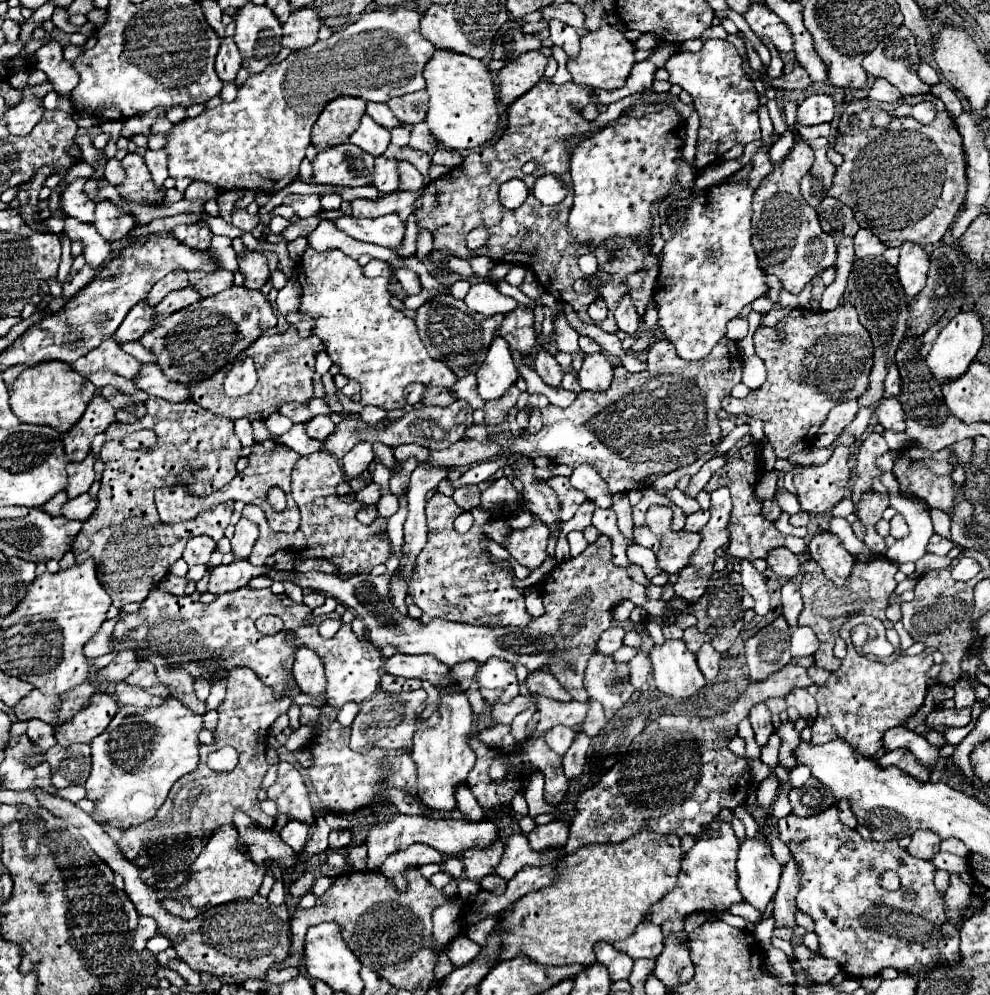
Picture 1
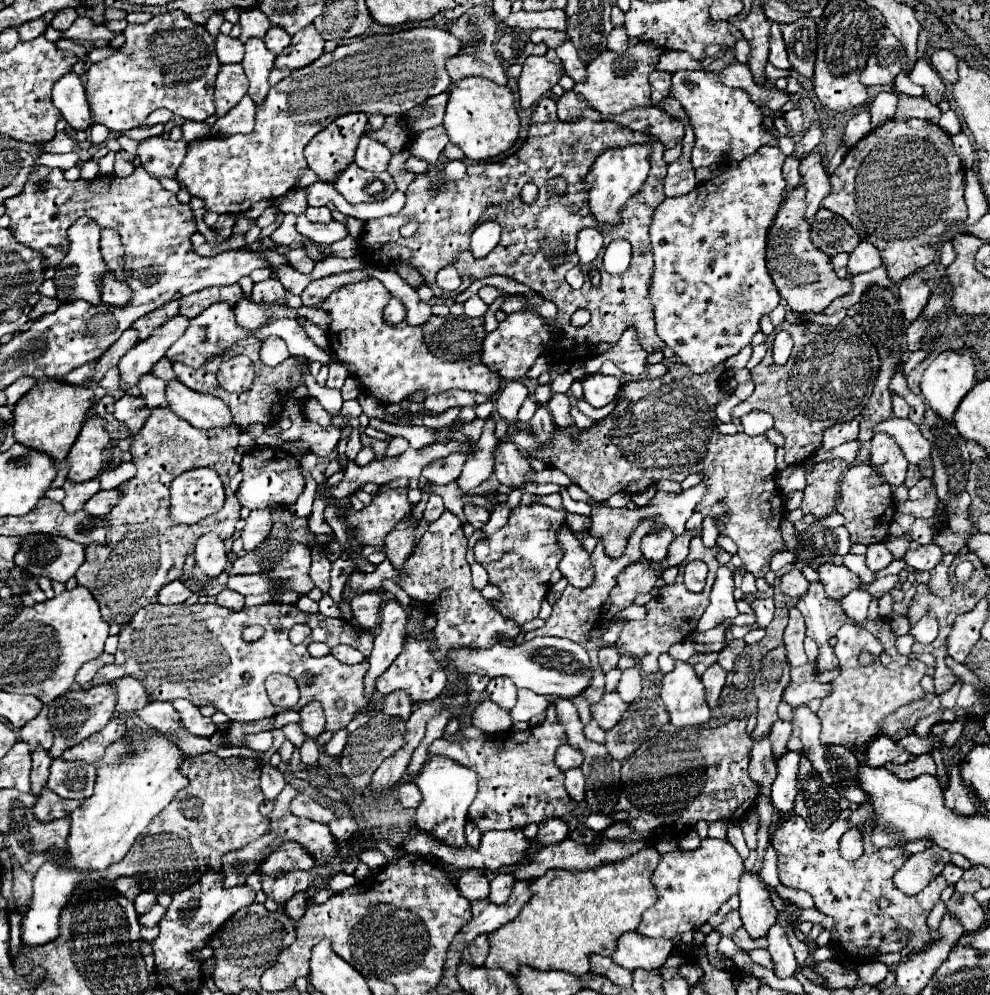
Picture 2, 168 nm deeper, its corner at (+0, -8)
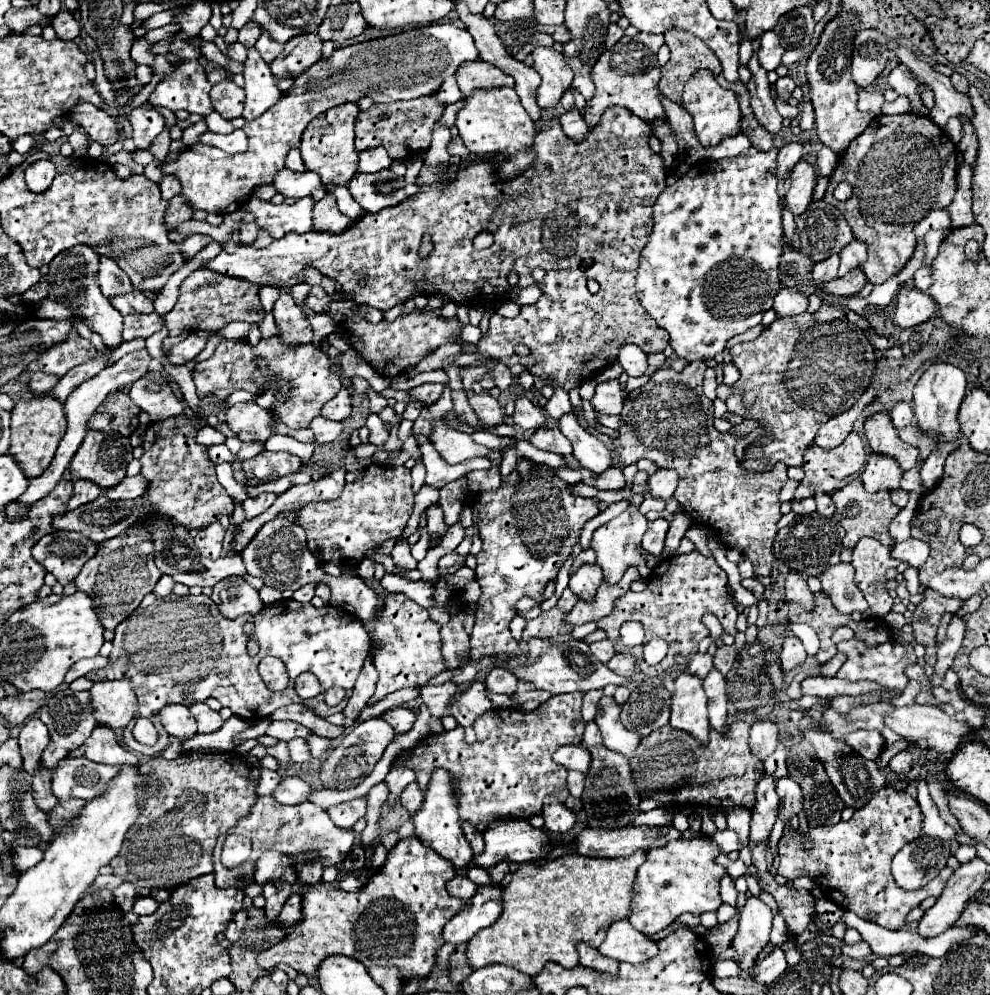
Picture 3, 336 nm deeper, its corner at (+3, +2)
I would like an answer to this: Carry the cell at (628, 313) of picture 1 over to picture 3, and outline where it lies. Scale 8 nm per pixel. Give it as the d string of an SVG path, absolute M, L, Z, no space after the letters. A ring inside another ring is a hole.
M631 343L621 345L617 361L631 377L641 377L647 371L647 355L637 345Z

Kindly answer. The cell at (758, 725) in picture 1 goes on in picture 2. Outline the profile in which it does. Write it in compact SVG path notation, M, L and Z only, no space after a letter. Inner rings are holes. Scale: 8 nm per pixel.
M760 739L754 743L748 773L750 773L750 779L760 787L760 793L764 797L770 797L770 787L776 779L776 763L772 759L770 739Z

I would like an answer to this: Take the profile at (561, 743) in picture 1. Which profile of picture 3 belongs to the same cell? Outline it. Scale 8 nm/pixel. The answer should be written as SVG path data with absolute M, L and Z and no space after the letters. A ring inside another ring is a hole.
M567 745L567 747L561 747L557 749L557 753L553 755L553 761L561 763L563 767L567 769L575 769L575 771L581 771L581 773L587 773L589 769L589 761L591 761L591 755L585 747L581 745Z

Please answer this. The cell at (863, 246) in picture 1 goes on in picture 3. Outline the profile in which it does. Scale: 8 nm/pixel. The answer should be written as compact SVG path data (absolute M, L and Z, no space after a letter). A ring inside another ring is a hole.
M853 239L841 253L841 265L839 265L839 277L843 277L845 273L849 273L851 269L857 269L865 263L865 257L867 257L867 245L863 241L857 241Z

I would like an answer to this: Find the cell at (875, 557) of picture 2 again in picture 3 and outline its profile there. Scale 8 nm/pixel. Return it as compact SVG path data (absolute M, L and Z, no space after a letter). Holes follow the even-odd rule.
M865 537L853 549L855 581L863 591L873 615L887 615L893 605L893 597L885 589L885 571L897 567L899 561L891 557L891 547L881 545L881 541Z

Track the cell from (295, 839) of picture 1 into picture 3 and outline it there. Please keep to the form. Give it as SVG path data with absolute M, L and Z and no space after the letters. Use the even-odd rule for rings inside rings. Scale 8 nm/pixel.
M265 851L257 865L255 865L255 877L257 883L267 883L267 881L287 881L287 883L295 883L297 881L297 871L293 869L293 863L289 861L289 857L283 857L283 853L277 851Z

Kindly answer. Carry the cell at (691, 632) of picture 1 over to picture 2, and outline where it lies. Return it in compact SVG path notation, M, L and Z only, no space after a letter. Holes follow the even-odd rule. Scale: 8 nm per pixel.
M698 653L698 655L694 655L694 657L688 659L688 663L694 667L694 671L698 675L702 675L716 661L718 661L718 655L716 653Z

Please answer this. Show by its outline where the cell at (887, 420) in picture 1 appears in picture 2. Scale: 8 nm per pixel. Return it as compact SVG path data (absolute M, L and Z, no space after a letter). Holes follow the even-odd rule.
M876 433L870 441L870 465L876 469L876 473L890 485L900 487L906 479L908 461L902 455L896 441L886 433Z

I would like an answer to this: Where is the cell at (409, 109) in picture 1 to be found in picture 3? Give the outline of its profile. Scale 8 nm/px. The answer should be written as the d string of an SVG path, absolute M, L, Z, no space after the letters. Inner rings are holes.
M455 75L453 77L447 77L443 87L435 93L437 101L441 101L443 105L449 105L449 103L457 103L461 99L461 91L457 89L457 81L455 81Z

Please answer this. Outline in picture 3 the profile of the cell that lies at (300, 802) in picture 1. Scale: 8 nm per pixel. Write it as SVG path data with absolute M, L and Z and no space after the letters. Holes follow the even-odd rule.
M259 797L255 807L251 809L249 817L239 821L233 829L229 829L229 833L249 837L253 843L253 853L237 869L223 867L221 853L213 853L213 865L215 865L213 873L215 873L217 887L247 885L253 879L253 869L255 869L255 861L259 859L259 853L263 853L265 849L275 849L275 851L281 851L291 857L297 857L303 853L305 859L291 859L291 861L299 873L299 881L313 885L313 883L321 881L321 873L327 865L337 865L347 857L347 853L351 851L353 841L355 841L355 835L351 831L339 829L337 825L333 825L333 821L329 819L325 809L317 809L317 805L293 805L293 807L281 805L273 797Z

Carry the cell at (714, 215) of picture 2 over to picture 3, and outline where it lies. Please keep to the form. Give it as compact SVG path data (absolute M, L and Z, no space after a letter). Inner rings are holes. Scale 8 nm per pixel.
M751 147L747 153L721 159L721 161L707 161L707 163L697 163L691 165L687 175L677 179L673 187L669 185L657 203L653 205L653 231L649 237L649 243L643 249L641 263L639 263L639 273L637 273L637 297L645 311L671 335L671 345L677 357L683 357L685 361L697 361L697 359L711 359L717 353L721 353L727 345L727 341L739 333L745 333L747 329L755 327L763 313L773 307L773 297L781 291L779 283L779 255L781 255L781 239L783 239L783 225L781 225L781 205L779 205L779 193L777 193L777 149L769 151L759 151L757 147Z

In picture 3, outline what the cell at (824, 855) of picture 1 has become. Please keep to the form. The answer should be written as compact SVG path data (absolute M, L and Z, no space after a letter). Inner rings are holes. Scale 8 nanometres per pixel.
M879 789L865 807L857 809L849 821L839 821L837 825L809 827L807 833L801 829L787 829L779 841L779 867L777 875L793 881L797 877L813 879L821 895L835 901L839 907L853 911L865 921L873 921L887 929L905 927L907 913L915 909L927 897L939 897L951 877L951 869L945 867L933 881L917 891L903 891L895 885L891 875L891 859L897 851L921 835L921 811L917 801L895 789ZM805 841L811 841L813 847L807 849Z

